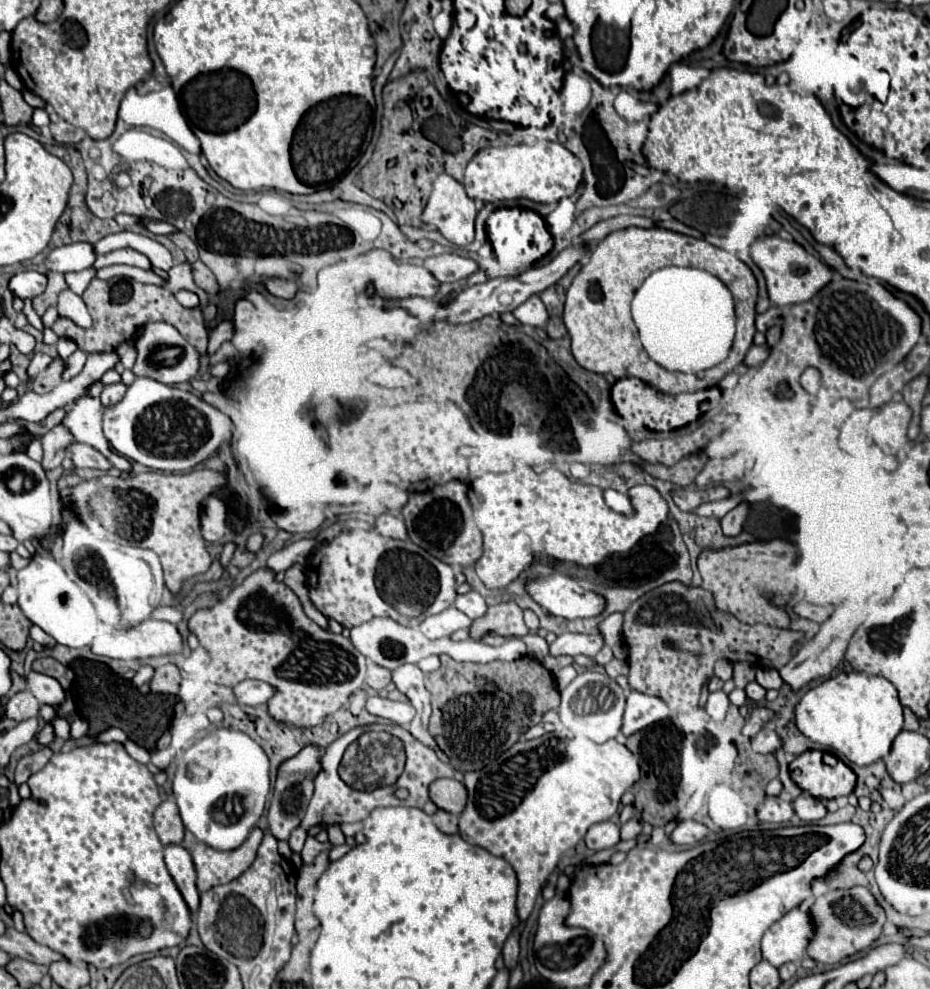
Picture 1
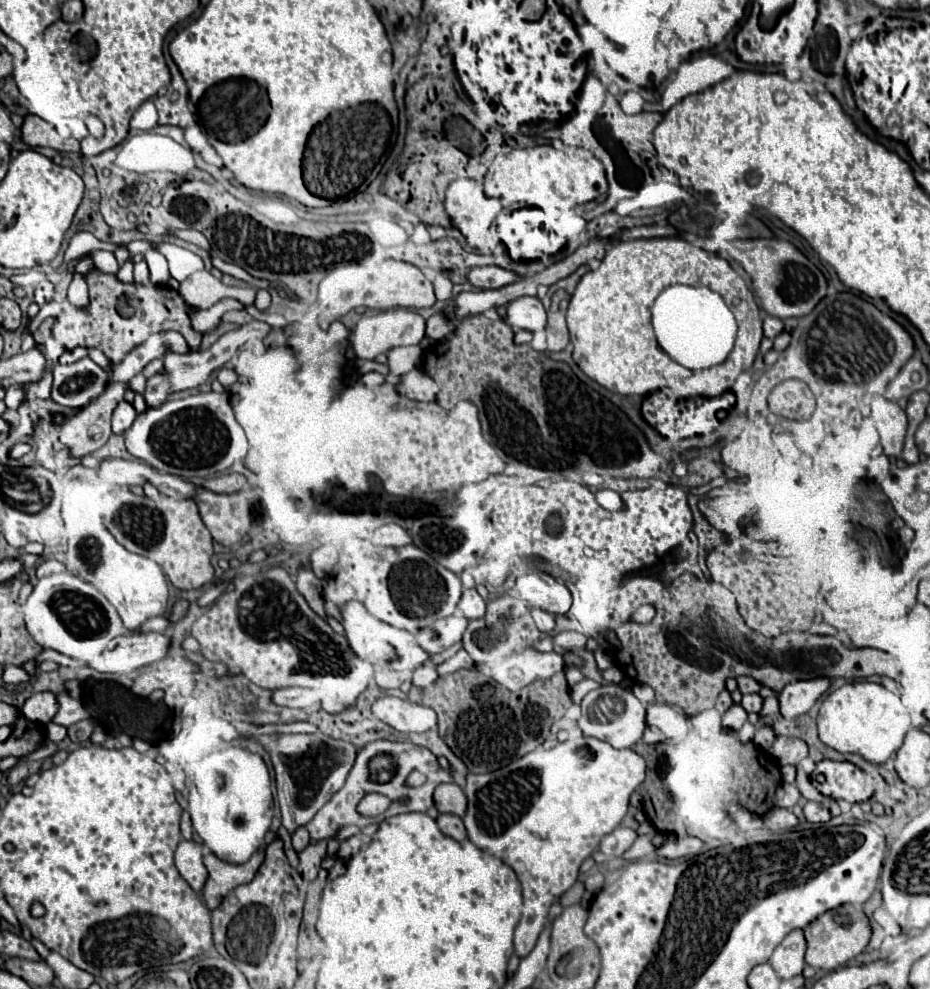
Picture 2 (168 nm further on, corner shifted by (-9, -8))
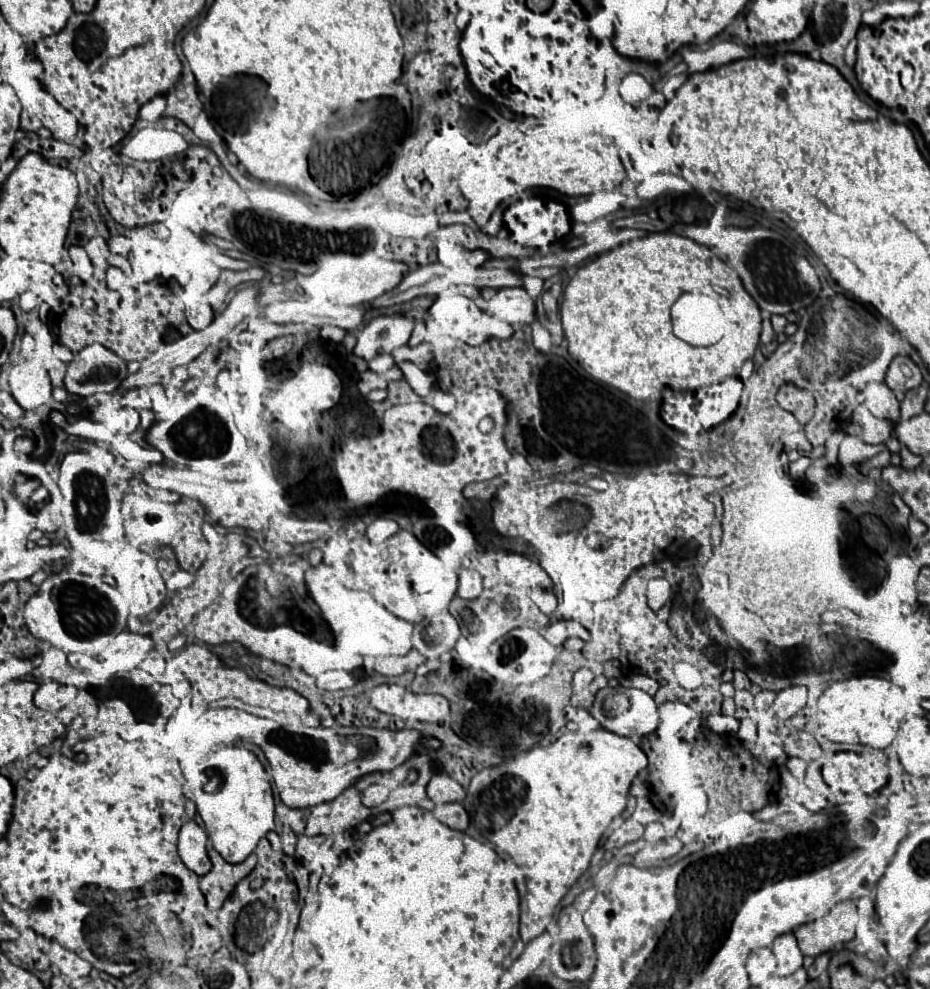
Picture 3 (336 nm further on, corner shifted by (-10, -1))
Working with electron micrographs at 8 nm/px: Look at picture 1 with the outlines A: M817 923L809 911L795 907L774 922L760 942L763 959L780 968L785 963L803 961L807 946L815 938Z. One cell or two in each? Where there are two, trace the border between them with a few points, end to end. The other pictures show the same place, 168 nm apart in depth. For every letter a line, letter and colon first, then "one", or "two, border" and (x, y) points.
A: one

